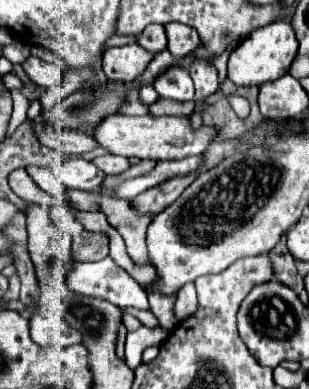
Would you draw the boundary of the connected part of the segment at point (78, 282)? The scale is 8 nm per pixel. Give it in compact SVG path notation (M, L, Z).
M104 258L98 262L76 262L66 278L66 286L68 286L68 290L72 290L74 294L80 294L80 296L106 298L108 302L116 304L118 308L134 306L140 310L148 310L146 292L140 290L138 282L124 268L120 268L112 258Z

